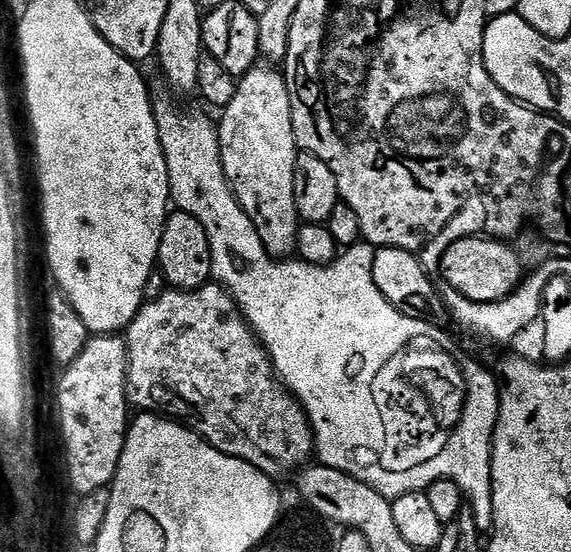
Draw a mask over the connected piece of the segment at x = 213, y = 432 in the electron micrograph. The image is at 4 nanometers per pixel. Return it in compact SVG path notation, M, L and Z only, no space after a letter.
M210 282L204 284L201 288L196 288L195 290L191 290L190 292L182 292L180 290L167 290L163 293L159 298L155 298L154 300L146 300L144 304L141 305L141 309L137 311L137 316L133 319L127 329L127 343L129 345L129 369L127 370L127 386L125 387L125 393L127 394L127 398L129 399L130 405L134 409L140 410L145 414L164 414L190 428L193 431L199 433L203 439L208 442L211 446L215 446L219 449L223 454L227 454L231 458L239 458L243 462L247 462L251 466L255 466L261 472L268 472L270 474L278 474L277 472L290 472L290 474L296 473L298 470L306 467L314 459L315 449L313 447L313 427L309 424L309 419L307 418L307 414L301 409L301 404L296 398L294 398L289 389L285 387L284 384L281 383L280 380L277 379L274 371L273 364L269 360L269 356L265 352L265 346L261 343L256 332L250 328L249 323L245 320L244 314L237 309L237 303L232 300L229 296L228 292L225 291L224 288L221 287L220 284L216 282Z

